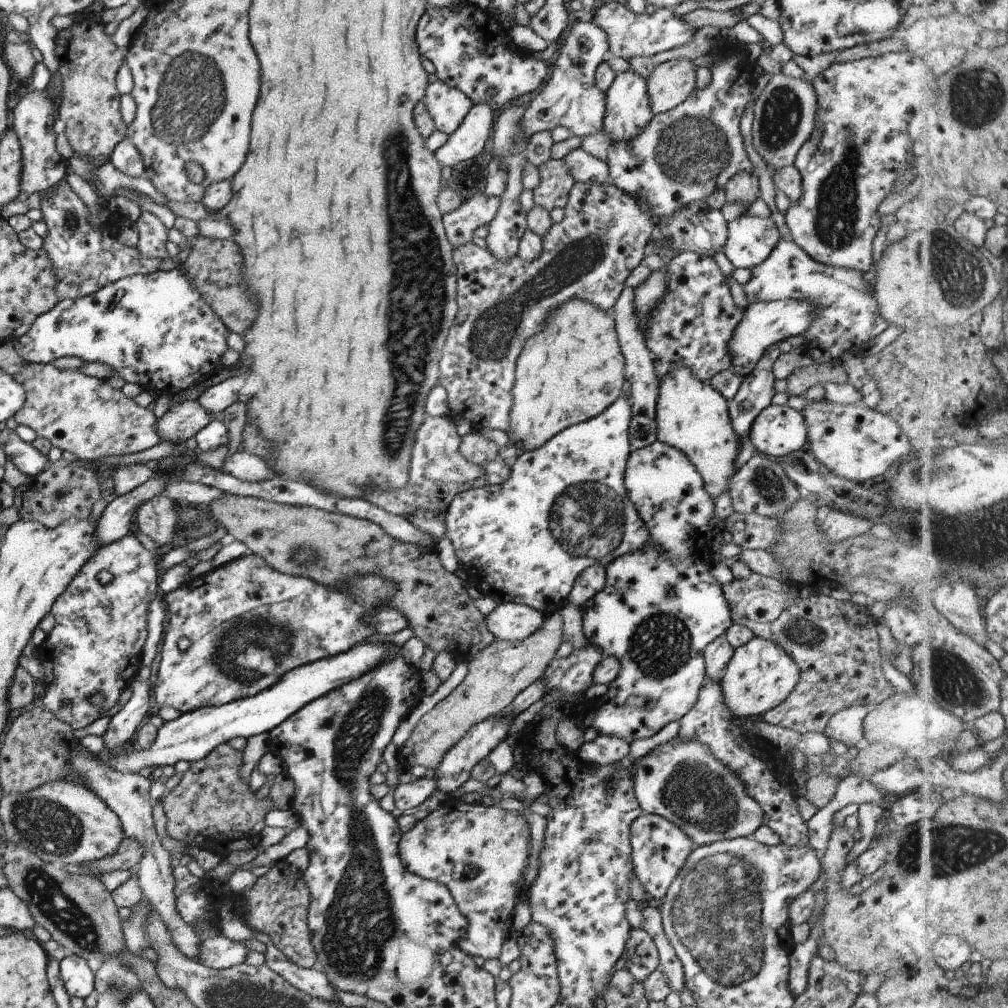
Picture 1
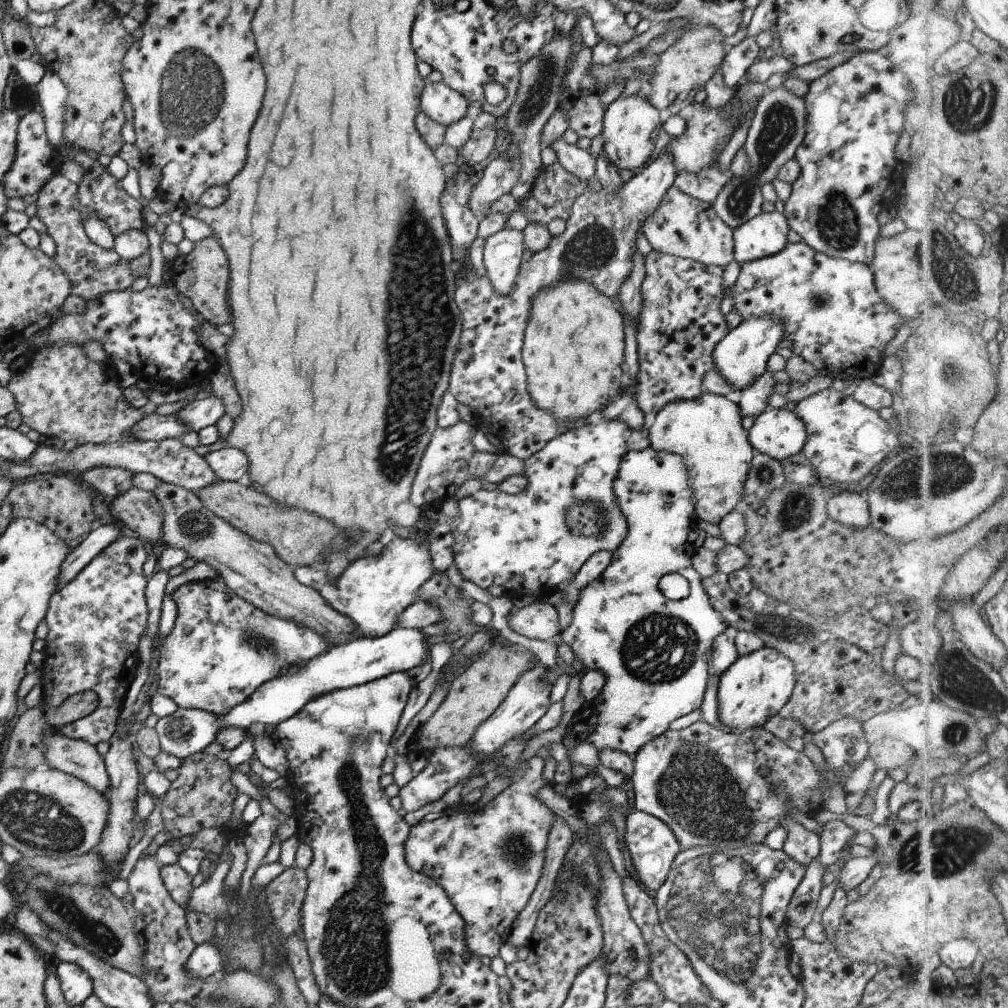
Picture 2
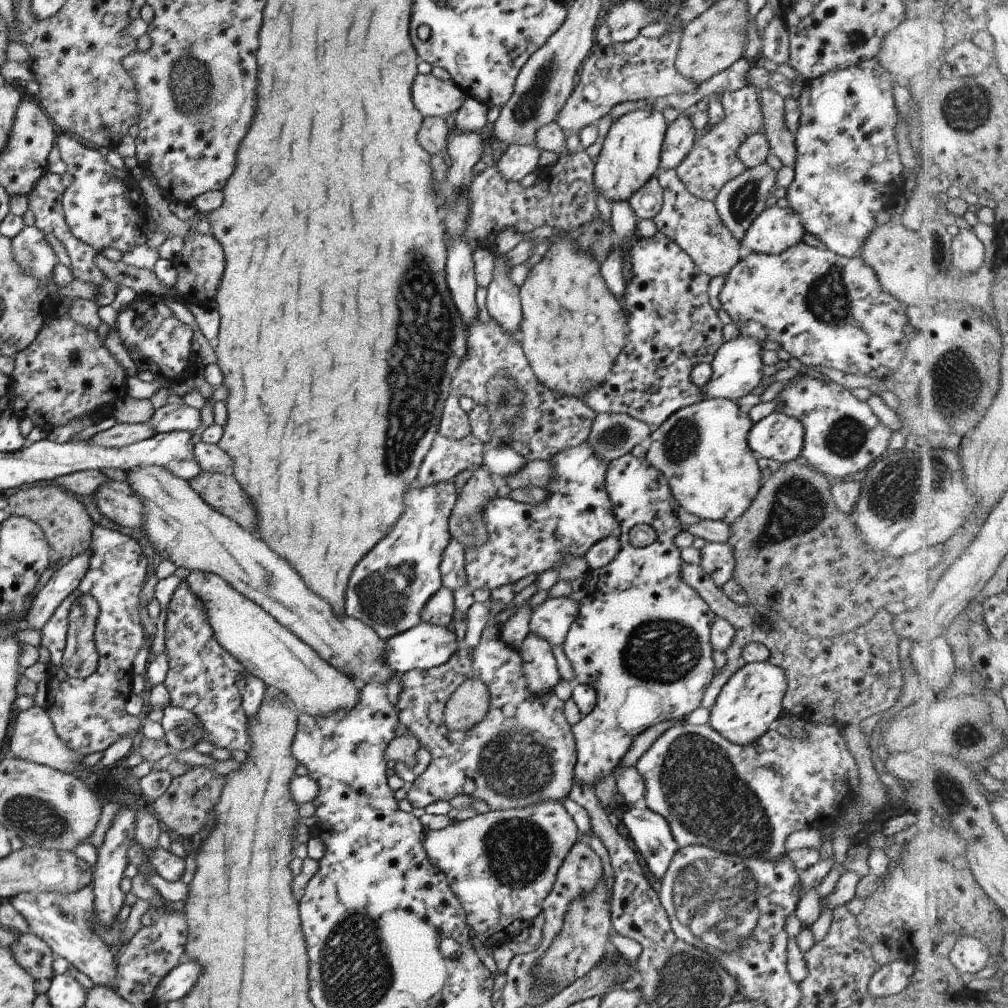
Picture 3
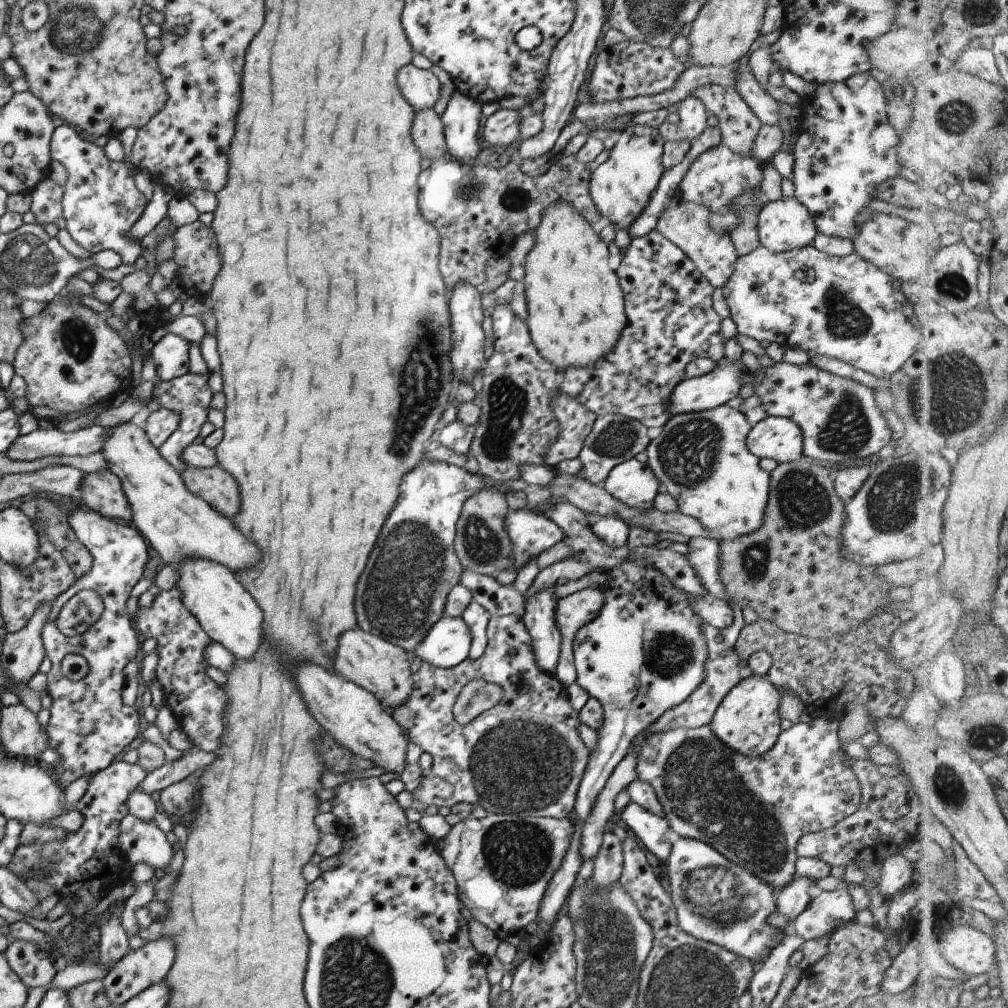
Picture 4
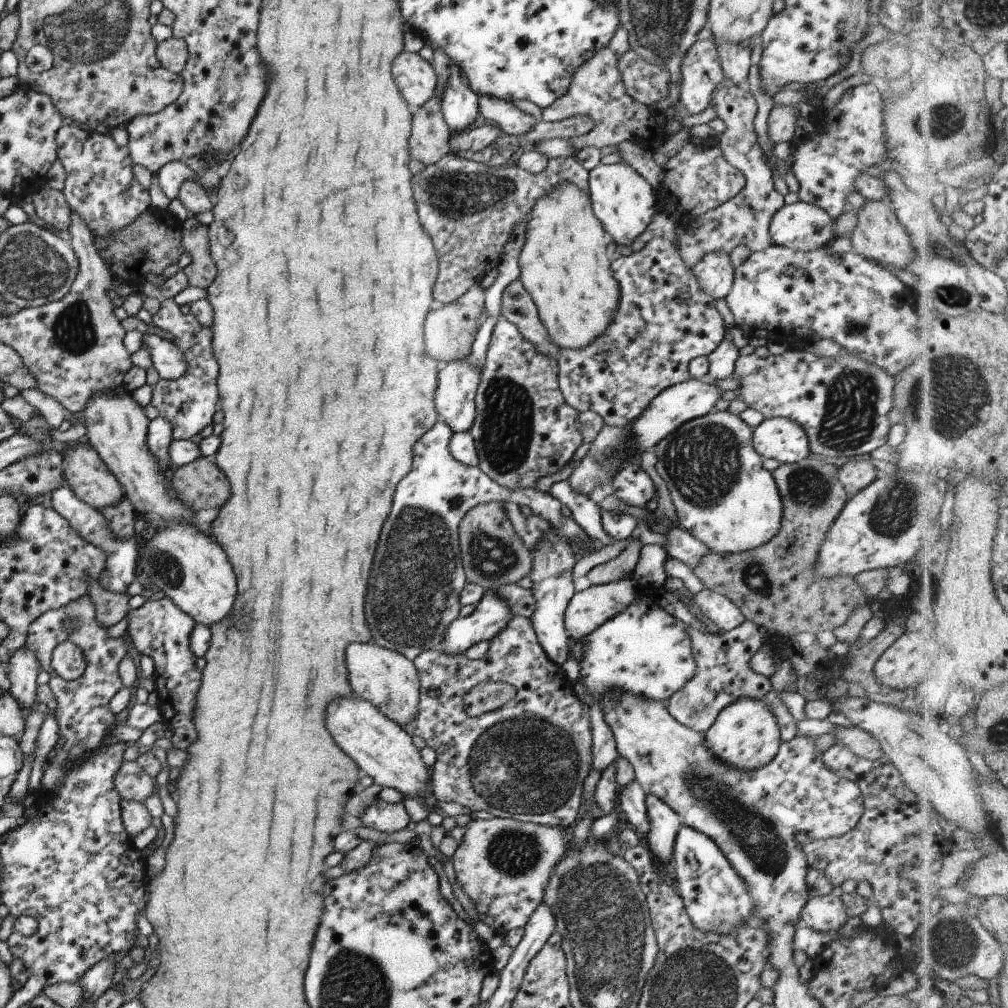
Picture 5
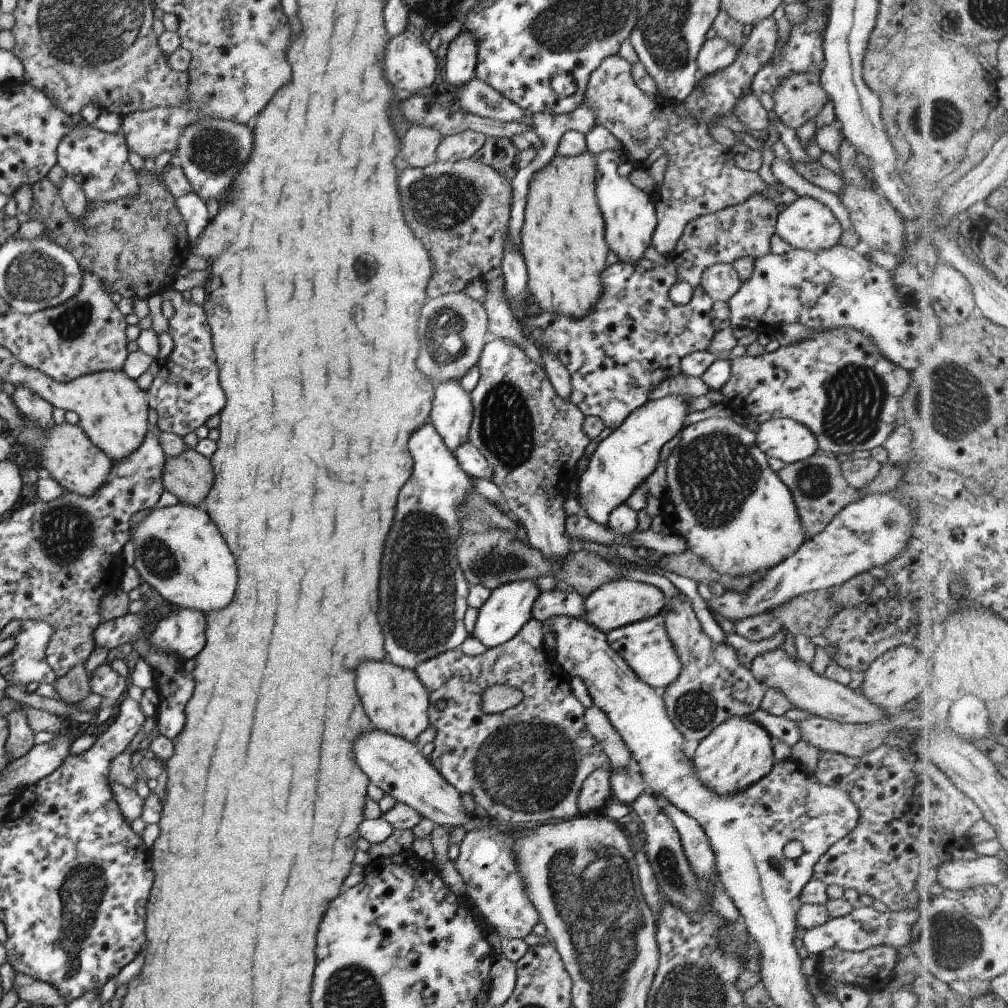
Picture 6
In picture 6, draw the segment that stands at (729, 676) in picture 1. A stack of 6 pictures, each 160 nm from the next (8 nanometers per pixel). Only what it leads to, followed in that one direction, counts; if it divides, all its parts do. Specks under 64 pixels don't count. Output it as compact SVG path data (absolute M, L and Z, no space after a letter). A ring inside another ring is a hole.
M731 716L715 726L695 748L691 757L695 776L707 790L715 792L717 796L737 794L771 770L774 763L773 745L774 741L761 724L743 716Z

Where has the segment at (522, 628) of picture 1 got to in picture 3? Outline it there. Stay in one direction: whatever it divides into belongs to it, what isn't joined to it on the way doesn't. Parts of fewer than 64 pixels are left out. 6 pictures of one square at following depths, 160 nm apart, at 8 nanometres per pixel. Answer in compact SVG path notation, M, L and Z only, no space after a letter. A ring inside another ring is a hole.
M571 595L545 599L528 618L529 633L539 635L551 646L562 646L569 625L578 613L578 602Z

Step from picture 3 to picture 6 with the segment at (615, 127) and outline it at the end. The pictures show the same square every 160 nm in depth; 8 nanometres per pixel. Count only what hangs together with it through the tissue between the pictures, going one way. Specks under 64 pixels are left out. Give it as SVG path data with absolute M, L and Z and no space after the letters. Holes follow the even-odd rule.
M605 149L596 155L595 200L604 221L604 238L608 250L617 256L618 262L637 265L643 252L650 245L656 226L654 198L631 185L630 179L620 177L616 169L622 160L621 150Z

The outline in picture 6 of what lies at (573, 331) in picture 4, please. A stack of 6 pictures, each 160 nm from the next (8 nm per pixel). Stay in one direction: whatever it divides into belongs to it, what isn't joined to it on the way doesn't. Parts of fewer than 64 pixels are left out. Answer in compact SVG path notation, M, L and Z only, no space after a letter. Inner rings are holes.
M581 152L577 156L557 156L555 154L547 166L537 170L529 180L523 226L519 240L520 254L526 270L526 288L533 296L535 304L549 314L565 314L569 318L583 318L601 296L601 272L605 270L608 252L604 238L604 221L595 200L596 156L591 152Z

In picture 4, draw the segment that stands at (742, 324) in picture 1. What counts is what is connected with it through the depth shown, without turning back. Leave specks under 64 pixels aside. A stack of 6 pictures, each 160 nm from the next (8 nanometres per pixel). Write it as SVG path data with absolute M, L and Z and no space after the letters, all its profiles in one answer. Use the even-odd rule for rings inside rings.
M725 358L719 360L719 364L711 372L701 377L684 378L678 382L668 396L665 403L666 412L669 417L683 413L694 413L709 410L721 405L725 405L727 400L737 396L740 384L740 374L745 373L745 368L737 363L728 362Z

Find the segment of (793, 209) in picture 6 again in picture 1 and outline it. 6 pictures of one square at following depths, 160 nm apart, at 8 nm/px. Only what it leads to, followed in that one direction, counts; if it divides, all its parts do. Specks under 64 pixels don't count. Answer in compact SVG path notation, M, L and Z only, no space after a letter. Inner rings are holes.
M741 215L726 223L726 241L722 246L722 253L729 259L734 268L752 269L760 262L763 262L773 247L780 239L775 223L770 217L753 217Z

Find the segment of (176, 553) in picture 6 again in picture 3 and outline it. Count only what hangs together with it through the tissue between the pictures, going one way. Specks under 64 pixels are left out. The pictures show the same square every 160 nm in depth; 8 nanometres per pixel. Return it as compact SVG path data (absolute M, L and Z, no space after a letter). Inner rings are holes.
M190 571L185 579L194 597L202 602L205 620L209 623L212 635L227 654L238 660L244 670L259 678L267 688L279 690L289 698L293 709L298 714L309 714L310 717L320 717L334 711L350 711L360 699L360 690L353 685L351 678L334 669L313 652L304 642L301 642L292 632L285 630L279 622L269 618L269 614L252 600L245 598L236 591L224 578L210 572Z

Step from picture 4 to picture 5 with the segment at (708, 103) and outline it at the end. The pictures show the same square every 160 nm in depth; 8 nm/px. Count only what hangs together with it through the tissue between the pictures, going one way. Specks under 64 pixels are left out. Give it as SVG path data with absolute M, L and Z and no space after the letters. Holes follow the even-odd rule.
M723 84L715 88L711 96L711 107L717 118L725 124L723 132L717 132L718 148L728 164L737 168L745 178L743 189L730 200L718 208L713 208L697 218L687 220L678 228L675 246L679 250L681 260L687 268L709 252L729 252L735 246L747 246L750 252L761 251L772 245L769 238L769 222L775 210L784 206L783 198L773 188L772 172L766 166L761 146L757 143L757 134L753 127L756 114L755 100L747 92L746 87L729 86Z

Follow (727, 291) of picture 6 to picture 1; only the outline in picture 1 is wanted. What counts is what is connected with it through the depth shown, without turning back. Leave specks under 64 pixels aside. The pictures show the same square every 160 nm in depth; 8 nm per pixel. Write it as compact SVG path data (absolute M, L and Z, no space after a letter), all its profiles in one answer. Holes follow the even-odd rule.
M705 200L691 201L688 205L680 206L671 216L663 217L654 226L650 240L654 240L656 245L651 244L651 247L661 248L665 245L676 255L691 251L712 258L714 254L722 252L727 236L726 223L723 215L717 209L708 207Z

